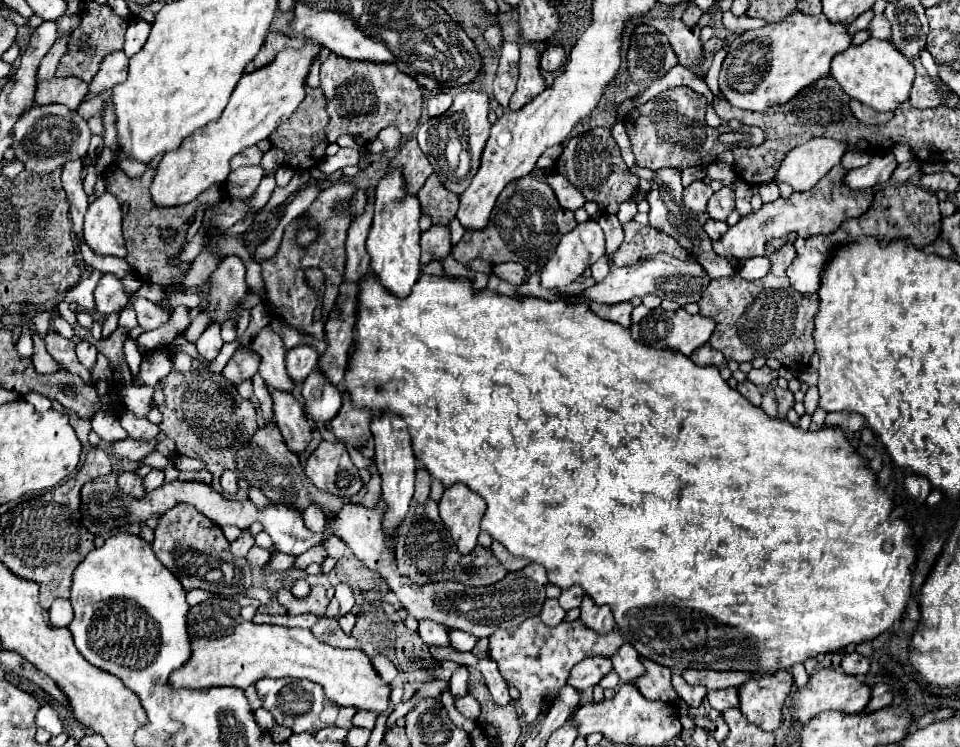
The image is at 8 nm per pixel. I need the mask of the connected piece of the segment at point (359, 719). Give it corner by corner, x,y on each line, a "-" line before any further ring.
356,712
356,716
354,716
354,724
372,730
372,728
376,726
376,718
378,718
376,712

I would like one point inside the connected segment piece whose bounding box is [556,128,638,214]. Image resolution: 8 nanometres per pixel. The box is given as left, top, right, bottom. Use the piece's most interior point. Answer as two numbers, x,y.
592,162

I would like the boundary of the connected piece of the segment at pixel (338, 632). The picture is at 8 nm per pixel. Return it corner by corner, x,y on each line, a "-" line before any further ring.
320,618
320,622
312,628
314,636
330,646
340,646
340,648
360,648
358,640
344,634
342,628
338,626
336,618

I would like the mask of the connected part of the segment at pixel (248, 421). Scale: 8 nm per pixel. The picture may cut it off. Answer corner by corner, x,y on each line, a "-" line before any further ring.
208,366
204,368
192,368
188,372
176,372
172,370
168,376
164,376
160,380
162,390
164,390
164,404
160,406
162,412
162,422
160,422
160,430
170,436
176,442
176,452
180,456
188,456
188,458
200,458
206,462
206,468
212,472
214,482
212,488
218,490
218,478
222,476
224,470
234,470
234,458
236,458
236,450
234,446
242,446
244,440
252,438
254,432
258,430
256,424
256,408
250,400
244,400
238,396
234,384
228,384
228,380
224,380
222,374
212,372

